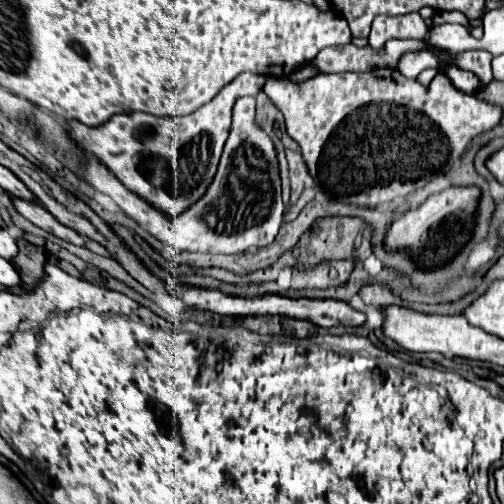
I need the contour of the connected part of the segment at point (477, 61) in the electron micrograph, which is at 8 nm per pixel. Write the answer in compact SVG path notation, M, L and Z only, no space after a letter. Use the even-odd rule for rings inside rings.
M465 51L455 55L455 65L459 69L473 71L483 83L491 81L491 53L487 51Z

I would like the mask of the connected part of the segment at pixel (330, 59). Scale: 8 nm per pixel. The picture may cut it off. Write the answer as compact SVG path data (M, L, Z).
M389 39L383 51L371 51L371 47L357 47L345 43L343 47L327 47L315 59L313 65L319 73L345 73L345 71L373 71L381 67L395 67L399 55L407 51L419 51L419 47L429 47L427 41L417 39Z

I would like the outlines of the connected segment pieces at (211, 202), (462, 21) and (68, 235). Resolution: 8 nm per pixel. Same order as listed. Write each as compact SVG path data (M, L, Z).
M241 97L233 107L231 135L225 143L219 171L209 185L207 193L179 219L167 219L167 215L155 211L149 203L125 189L115 175L99 165L95 159L87 161L81 175L97 191L109 195L131 219L145 227L153 237L171 245L177 251L201 251L201 253L245 253L251 247L267 247L275 241L281 219L283 219L283 199L281 199L281 177L277 151L271 137L255 123L255 97Z
M441 11L441 13L435 13L435 17L433 17L433 21L435 21L435 25L441 25L441 23L459 23L459 25L465 25L465 27L469 27L469 19L463 15L463 13L451 13L451 11Z
M9 195L9 197L11 197L13 207L15 207L27 221L31 221L35 227L39 227L39 229L43 229L43 231L47 231L47 233L51 233L51 235L55 235L55 237L59 237L59 239L63 239L63 241L69 241L69 243L73 243L73 245L85 245L85 239L83 239L75 229L65 227L65 225L61 225L59 221L55 221L55 217L51 217L49 211L47 211L43 205L33 203L33 201L25 201L25 199L13 197L13 195Z

